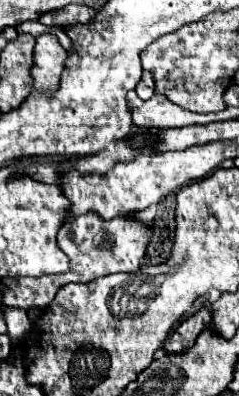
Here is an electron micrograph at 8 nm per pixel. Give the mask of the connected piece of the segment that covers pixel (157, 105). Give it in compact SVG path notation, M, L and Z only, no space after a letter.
M159 94L141 100L139 98L139 108L131 108L133 124L145 126L145 128L181 128L181 126L191 126L191 124L209 124L209 122L219 122L223 120L221 112L217 114L195 114L179 108L177 104L171 104L169 100L161 100Z

